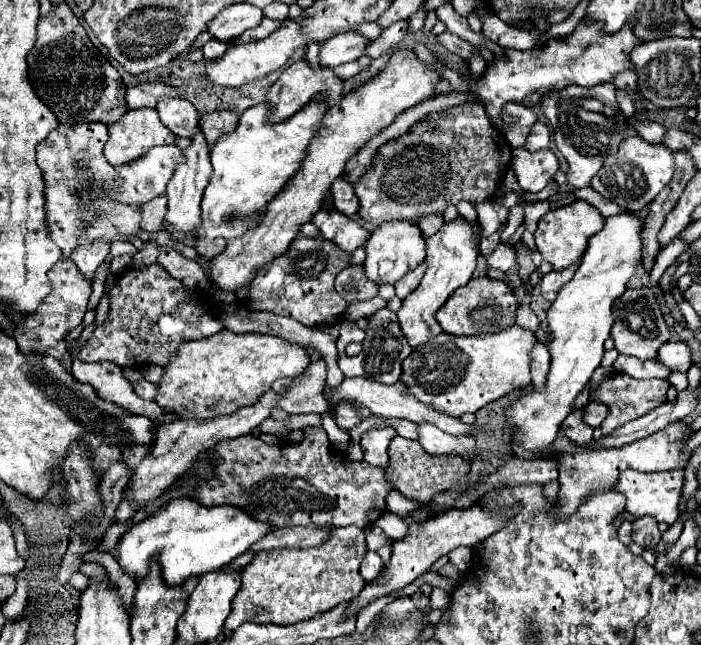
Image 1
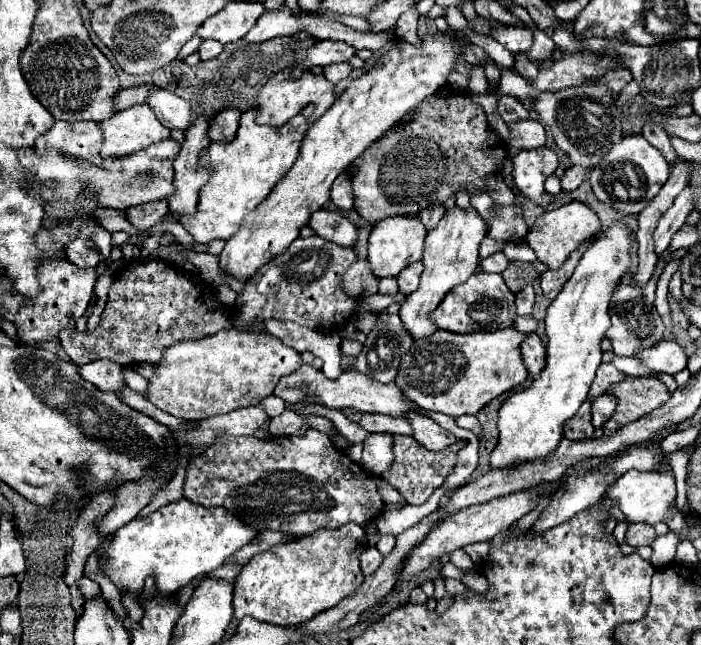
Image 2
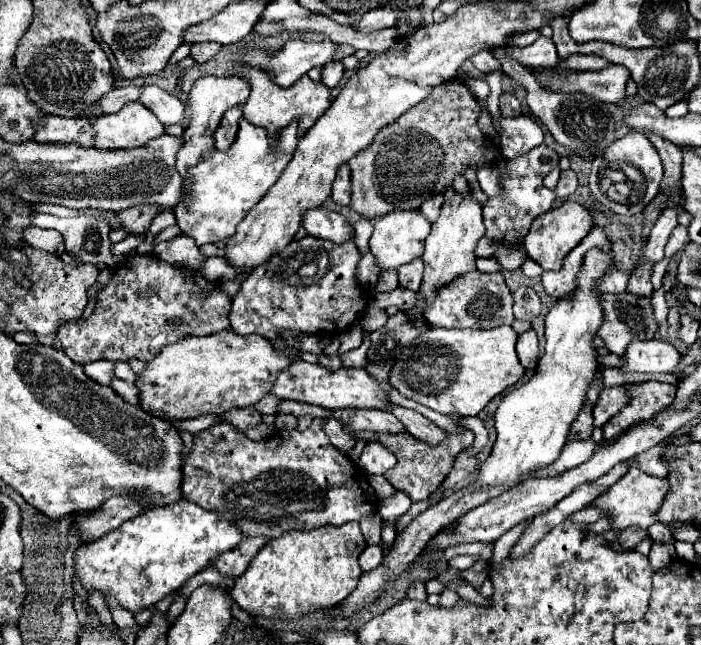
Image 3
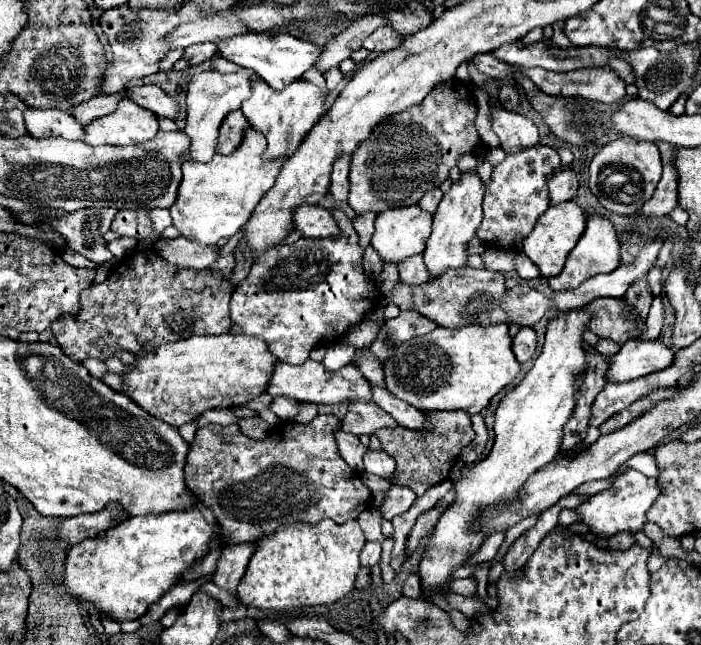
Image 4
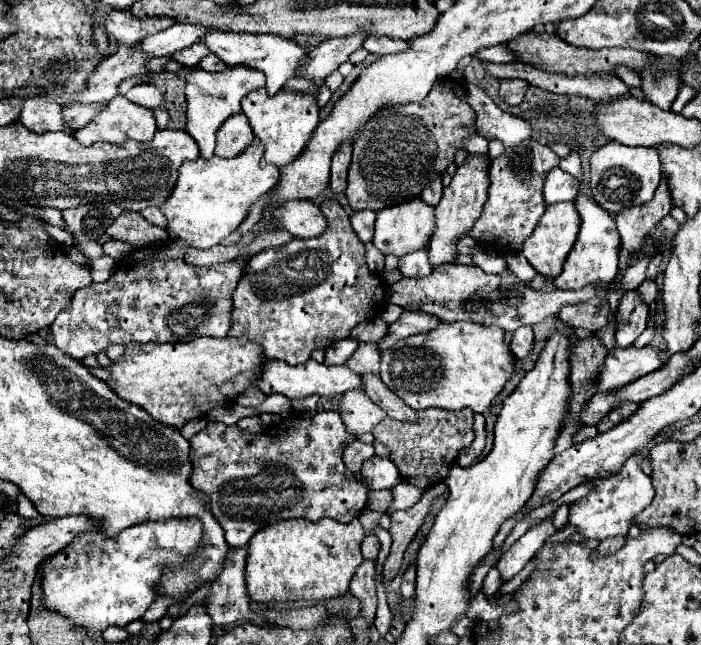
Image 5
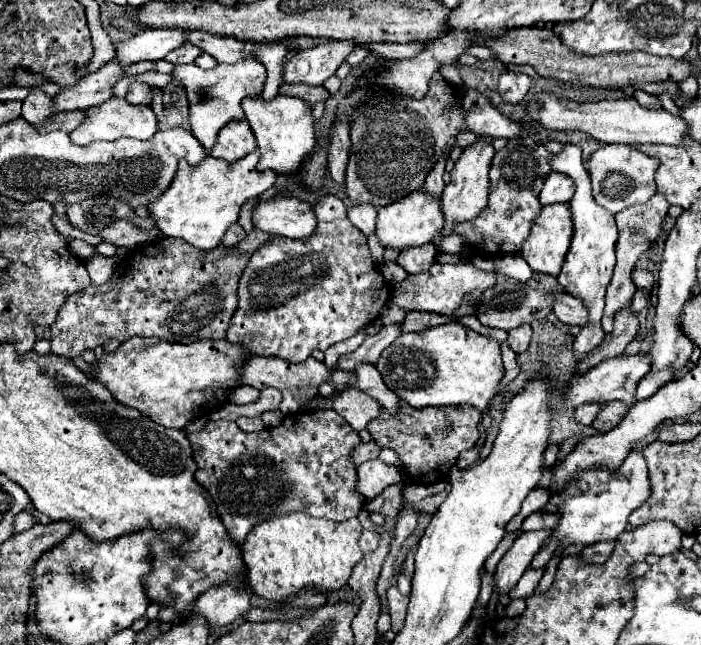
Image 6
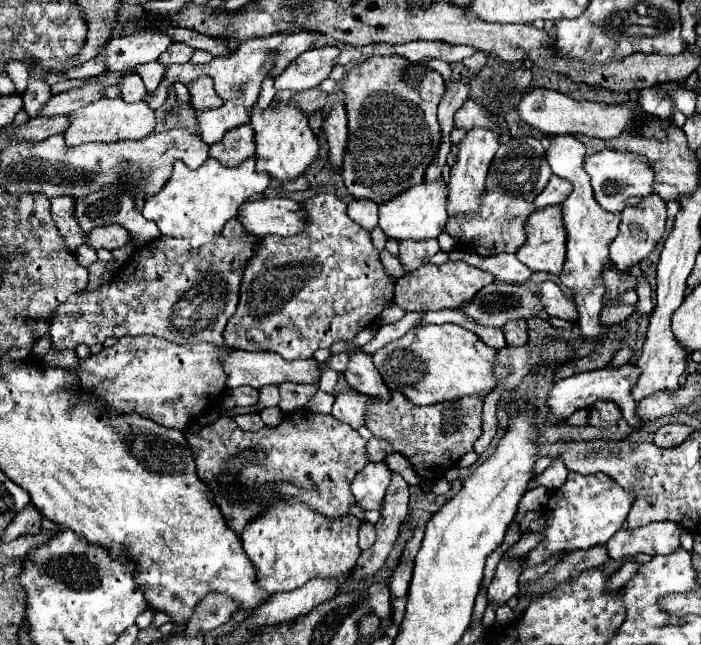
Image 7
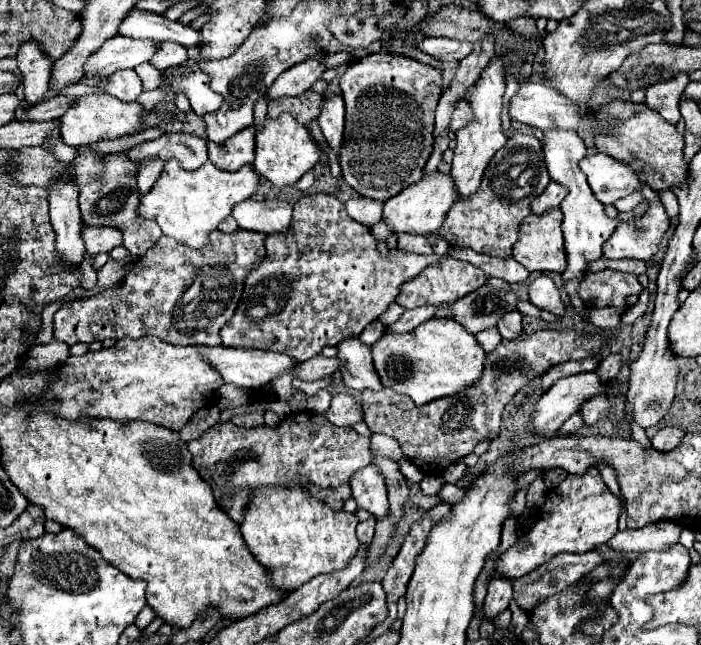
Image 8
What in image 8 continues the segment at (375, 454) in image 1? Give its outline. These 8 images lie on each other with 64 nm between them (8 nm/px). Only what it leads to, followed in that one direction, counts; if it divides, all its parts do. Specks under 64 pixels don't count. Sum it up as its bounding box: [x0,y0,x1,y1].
[352,466,388,520]

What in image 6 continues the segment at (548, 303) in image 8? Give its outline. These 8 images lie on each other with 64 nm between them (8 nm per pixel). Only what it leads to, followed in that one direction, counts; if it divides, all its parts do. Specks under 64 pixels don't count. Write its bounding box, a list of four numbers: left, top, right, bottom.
[552,290,586,326]

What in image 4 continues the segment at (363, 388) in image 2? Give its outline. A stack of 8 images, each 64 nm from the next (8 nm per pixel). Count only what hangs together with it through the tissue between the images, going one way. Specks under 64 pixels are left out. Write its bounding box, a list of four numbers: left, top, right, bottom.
[266,360,372,404]

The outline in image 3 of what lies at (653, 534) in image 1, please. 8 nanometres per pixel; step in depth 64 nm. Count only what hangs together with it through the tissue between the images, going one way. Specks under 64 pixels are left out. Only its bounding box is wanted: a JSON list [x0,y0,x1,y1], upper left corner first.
[618,528,648,550]

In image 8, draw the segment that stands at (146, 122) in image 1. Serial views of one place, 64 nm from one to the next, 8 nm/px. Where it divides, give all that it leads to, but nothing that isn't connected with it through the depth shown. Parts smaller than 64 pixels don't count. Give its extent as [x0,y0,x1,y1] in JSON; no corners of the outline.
[60,94,144,146]

